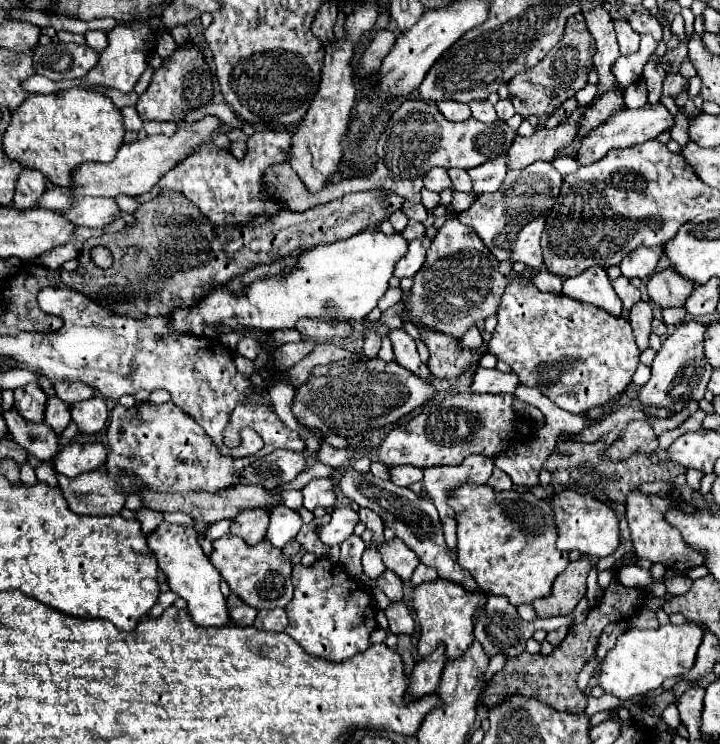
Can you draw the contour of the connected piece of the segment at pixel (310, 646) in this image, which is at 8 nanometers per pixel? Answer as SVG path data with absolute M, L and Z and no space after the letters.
M327 557L317 559L317 563L313 567L293 565L291 581L295 587L295 595L293 595L291 603L285 607L287 617L289 617L289 625L287 625L285 633L291 635L307 653L325 657L329 661L343 661L343 659L349 659L351 655L365 651L371 645L369 637L377 629L377 621L375 621L377 609L375 609L373 597L365 585L361 585L359 581L349 577L339 565L333 565Z

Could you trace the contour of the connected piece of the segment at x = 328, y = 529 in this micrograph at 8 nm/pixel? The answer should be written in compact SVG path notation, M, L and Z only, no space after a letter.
M341 505L335 507L331 521L327 525L317 527L317 535L325 545L337 545L343 543L349 535L353 535L357 523L359 523L359 513L349 505Z

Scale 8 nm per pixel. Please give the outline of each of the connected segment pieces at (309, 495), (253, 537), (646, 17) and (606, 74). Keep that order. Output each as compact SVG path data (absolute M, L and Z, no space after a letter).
M313 479L303 487L303 507L307 511L315 511L317 507L329 509L335 503L335 493L333 493L333 481L331 479Z
M241 511L231 525L231 535L245 539L245 543L259 543L267 533L271 511Z
M633 11L627 15L627 21L629 25L637 31L637 33L649 33L655 37L655 41L659 41L663 35L661 35L661 25L657 21L657 17L649 15L649 13L639 13L639 11Z
M595 7L593 11L585 11L583 15L587 21L587 29L593 35L595 45L597 45L597 53L593 57L593 67L599 75L597 97L601 97L609 91L615 91L615 89L619 89L623 95L625 87L621 87L617 77L611 73L611 67L619 57L619 45L617 45L617 37L615 37L613 17L603 7Z

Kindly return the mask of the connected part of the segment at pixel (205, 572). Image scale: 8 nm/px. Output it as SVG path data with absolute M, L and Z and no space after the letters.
M161 523L149 535L149 549L155 553L155 557L159 561L159 569L165 571L171 591L187 601L187 609L191 611L191 617L197 625L201 625L201 627L231 625L227 601L219 591L221 575L211 565L209 557L201 549L201 545L197 543L197 531L193 525Z

